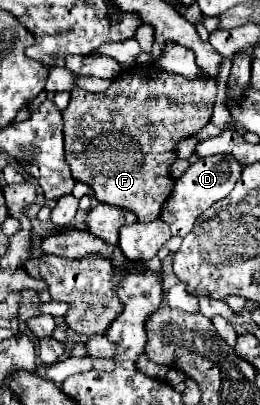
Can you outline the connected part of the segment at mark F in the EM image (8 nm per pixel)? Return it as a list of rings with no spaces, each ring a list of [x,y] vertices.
[[[136,65],[136,69],[122,71],[118,81],[114,81],[106,93],[90,93],[75,88],[68,106],[62,111],[66,163],[70,165],[74,179],[80,179],[92,187],[98,201],[126,207],[134,211],[142,223],[158,219],[162,203],[174,187],[168,171],[176,159],[176,143],[184,137],[192,137],[210,121],[214,101],[216,83],[212,79],[198,79],[192,83],[180,75],[164,73],[154,65]]]

